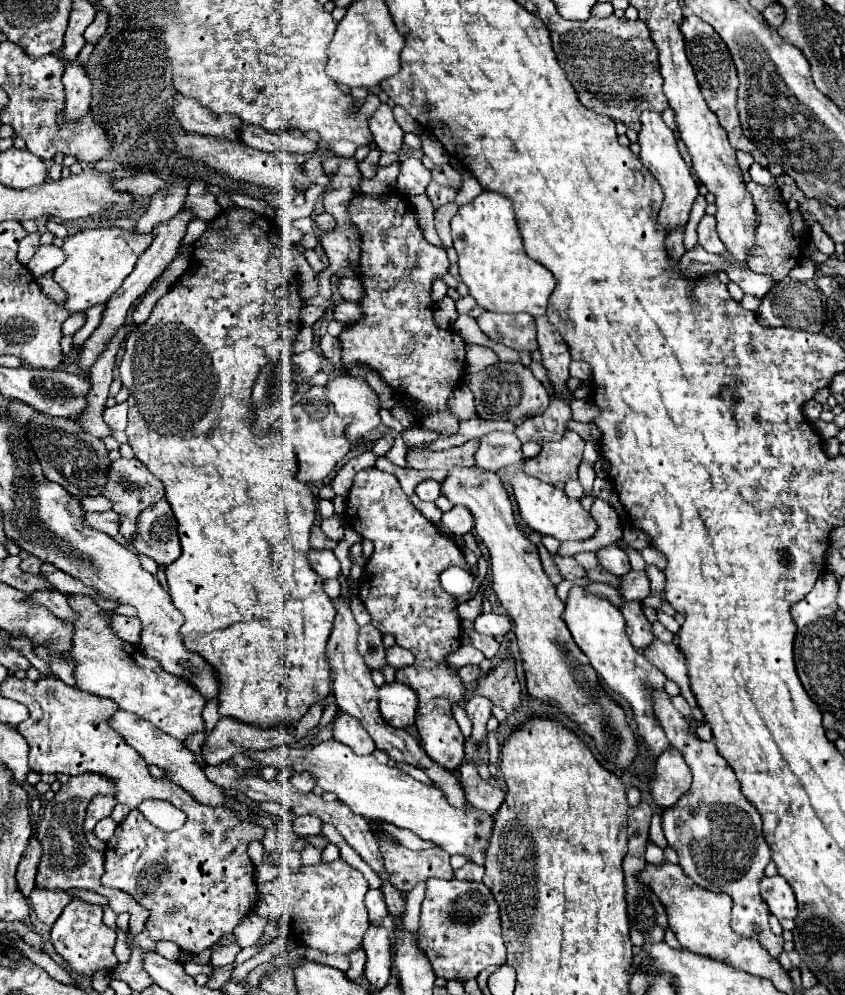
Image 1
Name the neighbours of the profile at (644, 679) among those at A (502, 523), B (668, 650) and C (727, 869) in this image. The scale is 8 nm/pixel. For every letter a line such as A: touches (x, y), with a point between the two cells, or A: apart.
A: touches (576, 643)
B: touches (654, 666)
C: touches (656, 719)

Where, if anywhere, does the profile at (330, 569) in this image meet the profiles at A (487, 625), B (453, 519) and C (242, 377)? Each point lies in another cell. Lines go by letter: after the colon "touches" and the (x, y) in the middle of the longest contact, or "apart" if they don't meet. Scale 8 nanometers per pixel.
A: apart
B: apart
C: touches (311, 567)

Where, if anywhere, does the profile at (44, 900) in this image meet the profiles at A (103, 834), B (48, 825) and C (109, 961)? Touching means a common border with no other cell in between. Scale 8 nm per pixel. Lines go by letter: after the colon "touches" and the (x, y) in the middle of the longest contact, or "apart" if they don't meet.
A: apart
B: touches (51, 890)
C: touches (62, 911)

